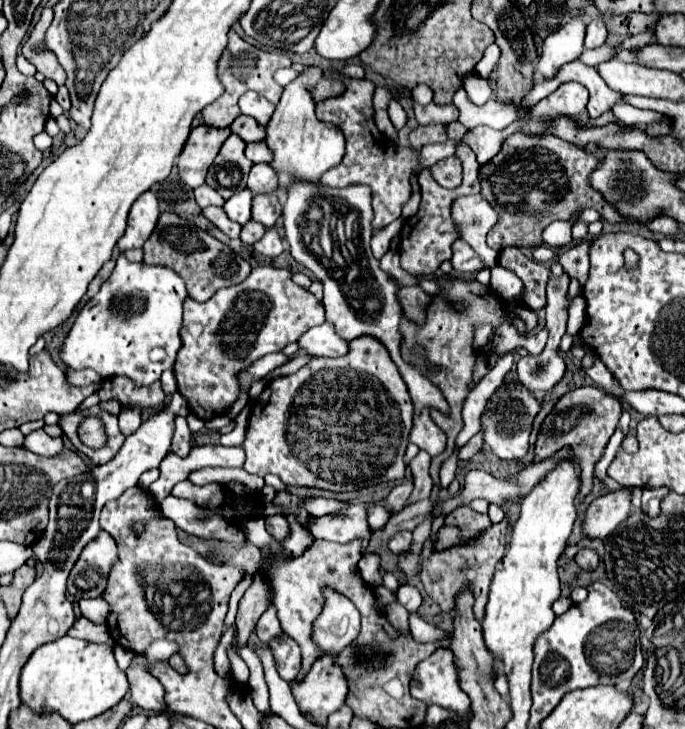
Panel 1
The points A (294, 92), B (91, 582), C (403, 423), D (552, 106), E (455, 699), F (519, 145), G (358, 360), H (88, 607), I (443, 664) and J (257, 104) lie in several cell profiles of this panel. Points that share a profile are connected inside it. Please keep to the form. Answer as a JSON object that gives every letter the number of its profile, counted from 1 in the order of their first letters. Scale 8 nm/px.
{"A":1,"B":2,"C":3,"D":4,"E":5,"F":6,"G":3,"H":7,"I":5,"J":8}

